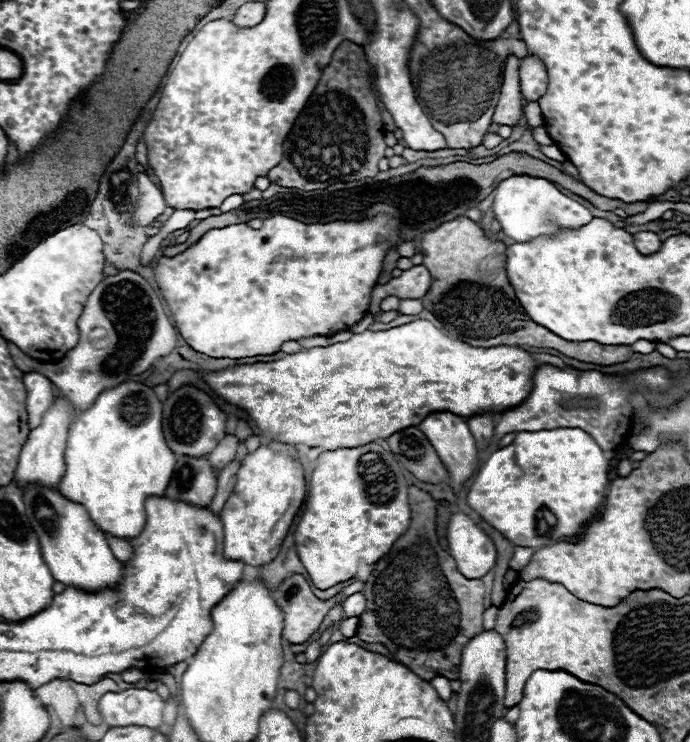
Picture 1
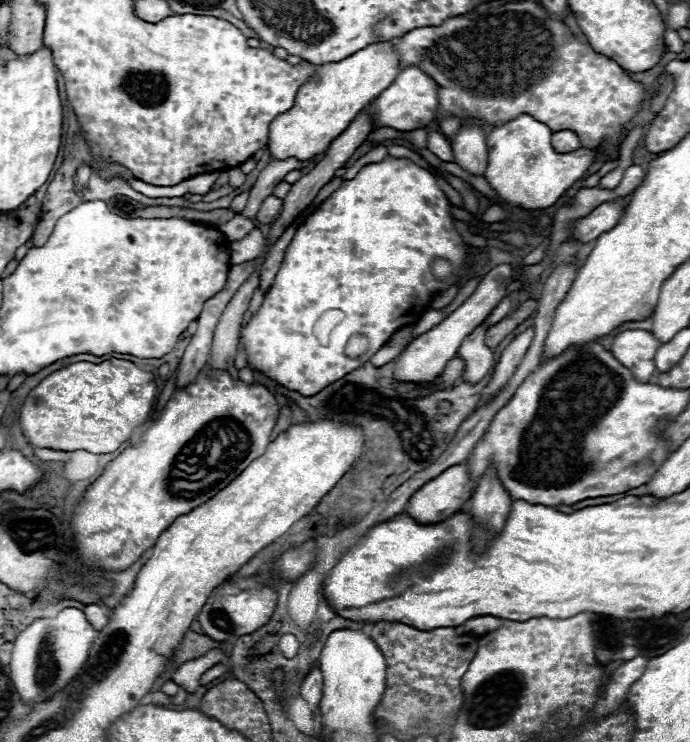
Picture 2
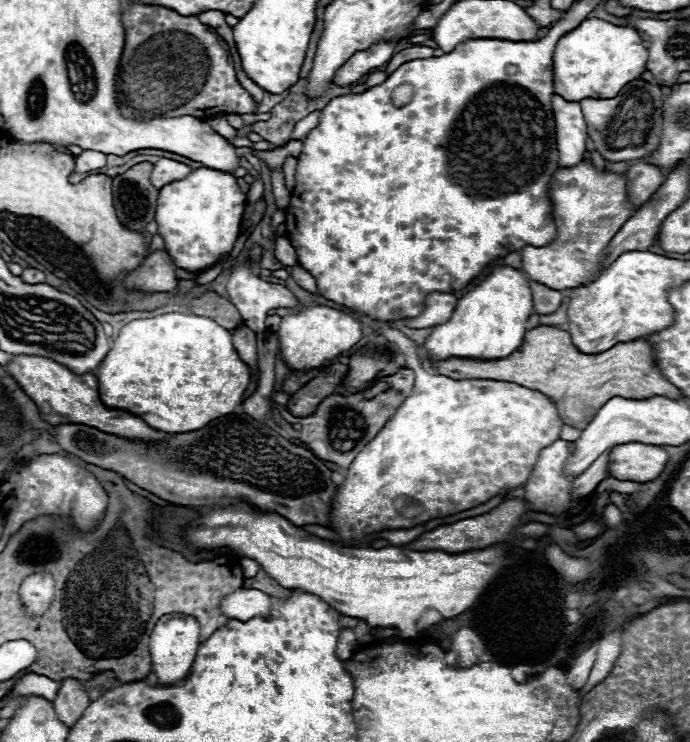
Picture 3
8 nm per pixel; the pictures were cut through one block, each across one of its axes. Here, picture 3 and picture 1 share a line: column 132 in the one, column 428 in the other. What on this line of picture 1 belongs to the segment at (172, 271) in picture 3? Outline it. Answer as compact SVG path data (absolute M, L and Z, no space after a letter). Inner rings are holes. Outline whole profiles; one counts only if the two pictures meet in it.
M414 266L410 270L404 270L402 276L392 278L388 284L378 284L372 290L372 302L370 302L368 310L372 314L378 314L380 312L380 302L386 296L396 296L400 300L422 298L428 292L430 282L432 282L432 276L430 276L426 266Z

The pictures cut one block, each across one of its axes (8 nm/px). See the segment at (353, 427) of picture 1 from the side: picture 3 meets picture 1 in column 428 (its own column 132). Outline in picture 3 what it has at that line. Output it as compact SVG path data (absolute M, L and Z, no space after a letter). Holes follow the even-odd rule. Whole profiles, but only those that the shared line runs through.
M180 312L126 324L100 368L96 368L96 376L100 382L100 398L108 408L136 414L150 428L168 434L194 432L196 428L204 428L208 422L230 414L240 404L250 382L248 366L238 358L232 346L232 332L216 324L212 318Z

